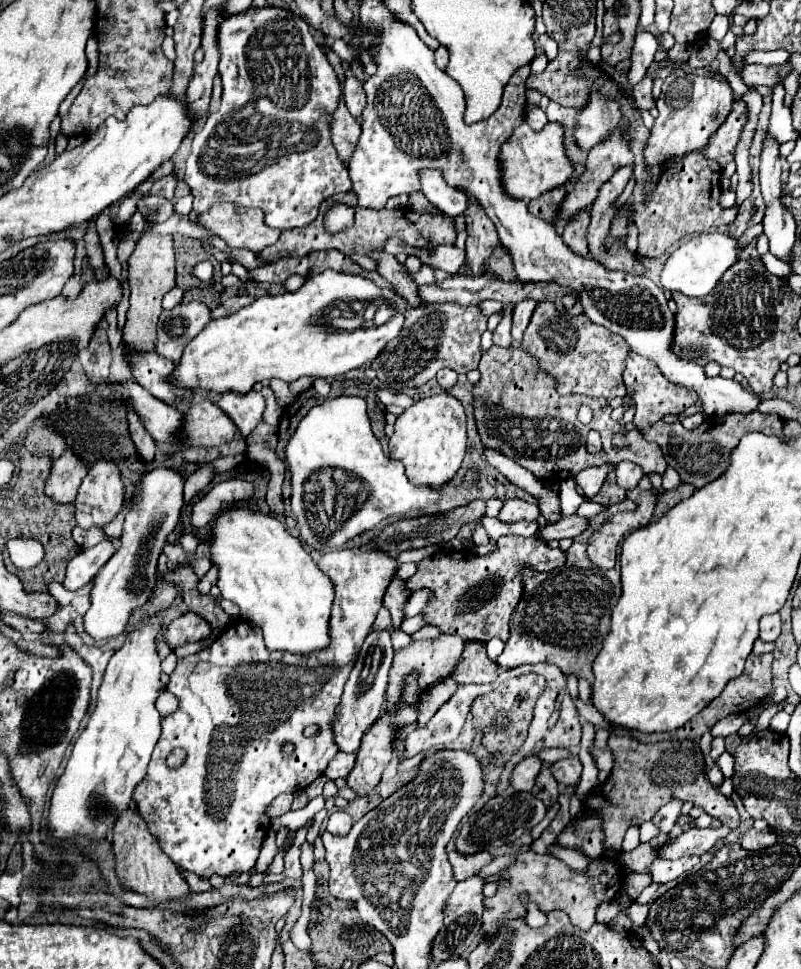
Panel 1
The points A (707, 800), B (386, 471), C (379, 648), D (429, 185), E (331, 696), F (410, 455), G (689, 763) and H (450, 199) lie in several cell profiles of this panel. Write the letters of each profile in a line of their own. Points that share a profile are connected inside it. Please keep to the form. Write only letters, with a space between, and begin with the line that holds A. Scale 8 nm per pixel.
A G
B
C
D H
E
F

